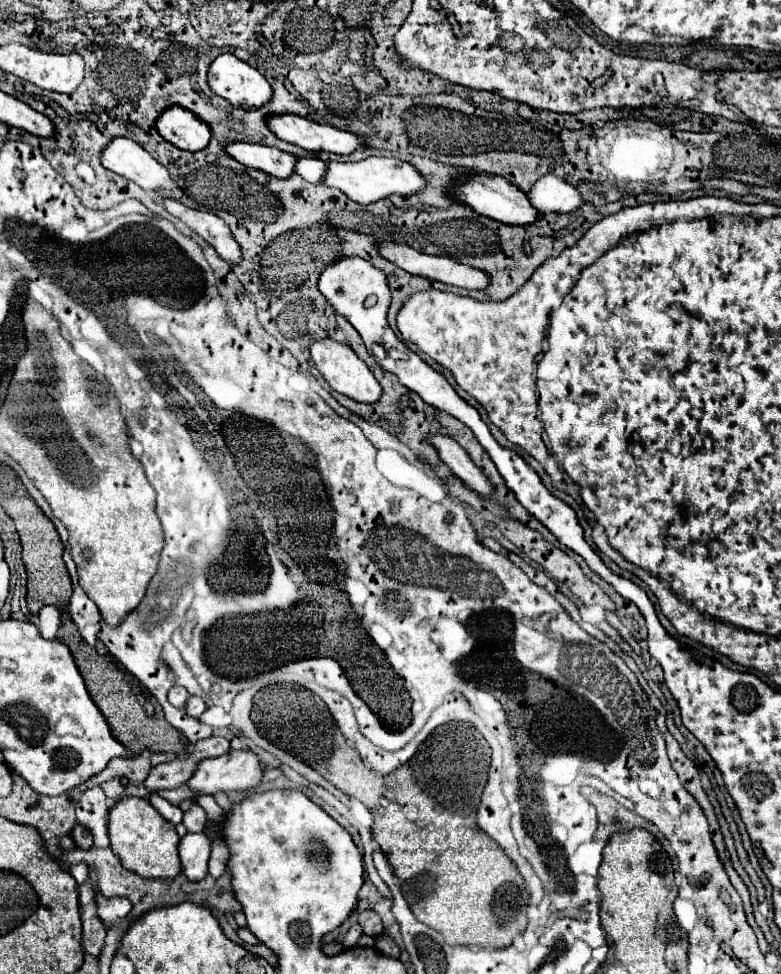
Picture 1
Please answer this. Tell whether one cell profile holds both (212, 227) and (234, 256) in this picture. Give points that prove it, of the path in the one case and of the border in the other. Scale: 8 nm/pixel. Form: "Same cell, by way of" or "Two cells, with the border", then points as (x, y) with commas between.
Same cell, by way of (222, 237)

